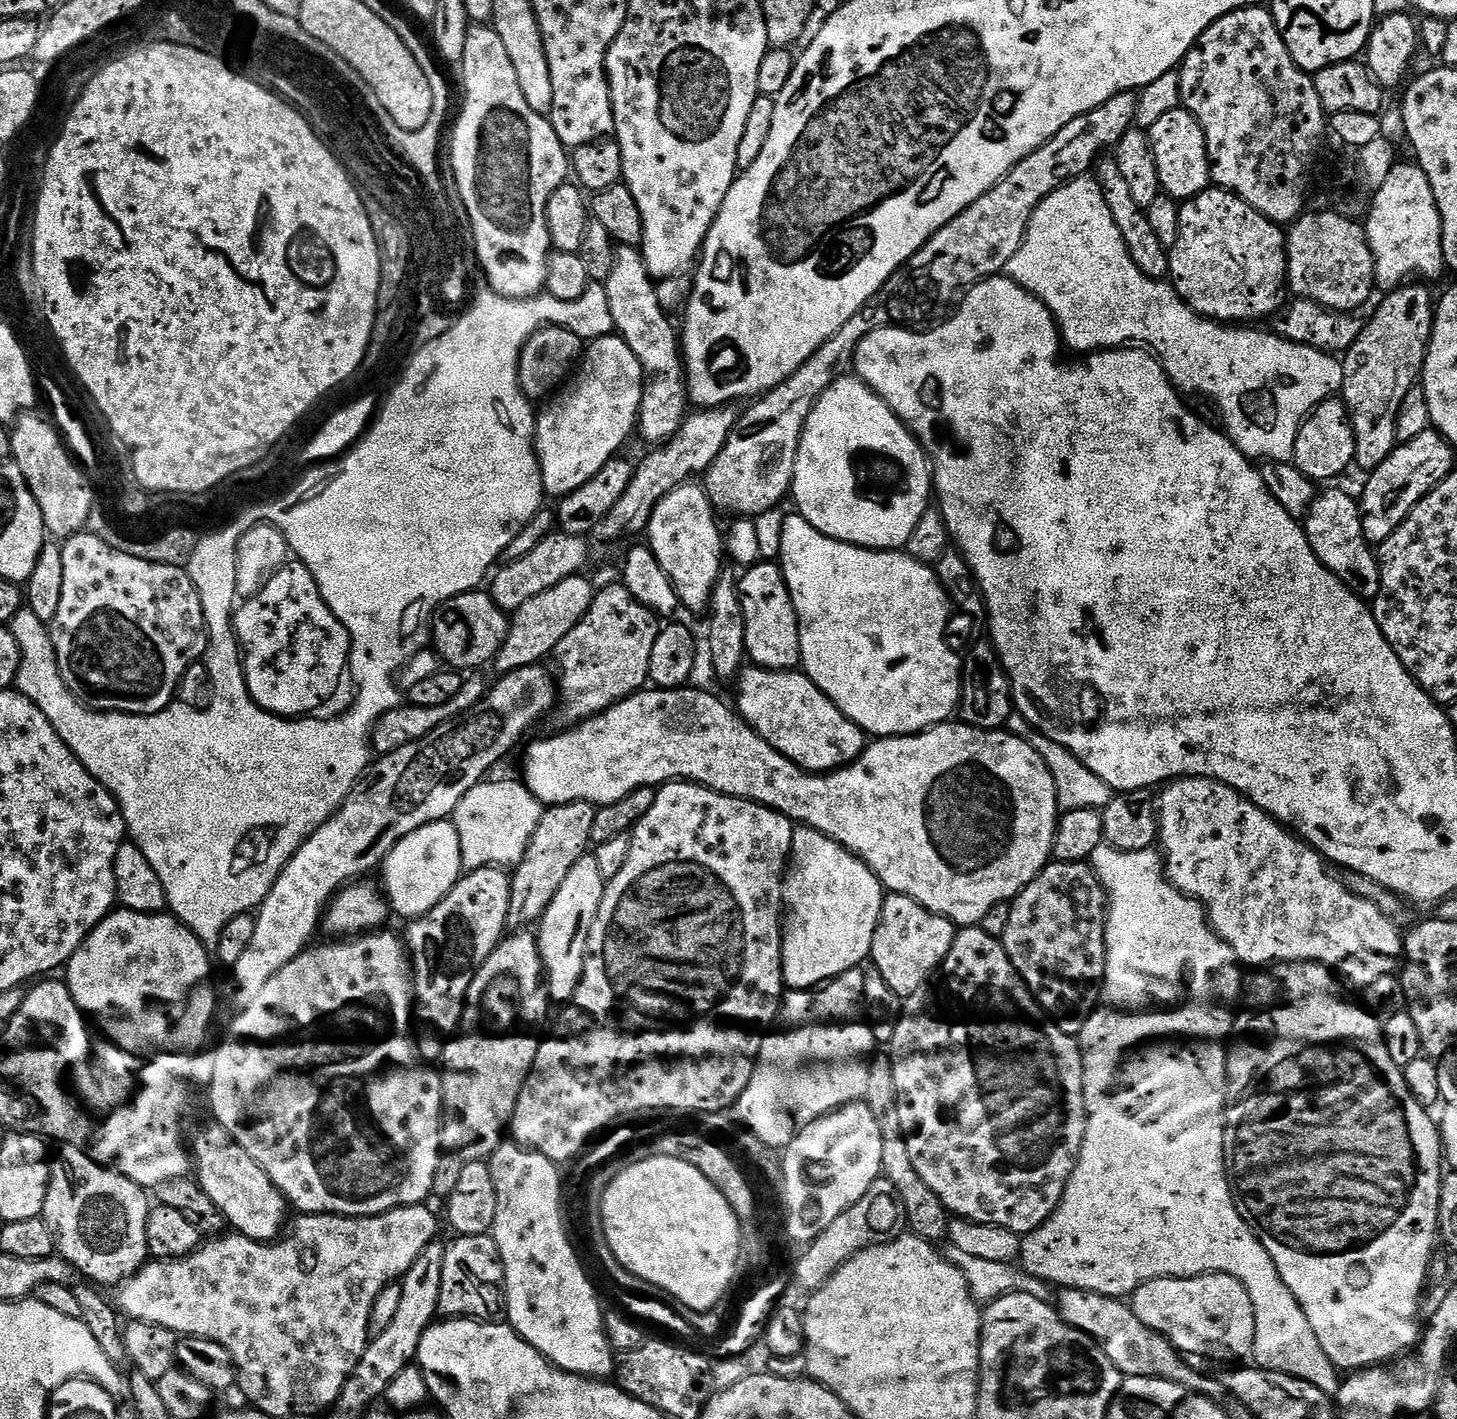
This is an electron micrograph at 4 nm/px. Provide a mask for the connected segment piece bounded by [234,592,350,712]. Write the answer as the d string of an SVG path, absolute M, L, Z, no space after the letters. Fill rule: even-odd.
M319 592L317 596L312 596L312 600L316 600L316 612L312 612L312 616L304 616L308 624L288 624L284 616L276 616L276 620L272 620L272 615L268 616L268 620L259 619L260 624L244 624L244 616L240 616L240 621L234 624L240 636L244 636L244 644L248 644L248 684L252 684L252 692L256 692L256 700L260 700L260 704L268 704L268 708L276 708L276 712L301 712L305 711L305 708L312 708L313 704L324 701L324 696L332 691L332 684L336 684L336 676L340 676L340 664L344 664L346 650L350 649L346 626L340 619L328 616L330 609L326 606L326 602L322 602L322 594ZM324 624L328 624L328 632L320 632ZM288 628L316 628L316 632L288 632Z

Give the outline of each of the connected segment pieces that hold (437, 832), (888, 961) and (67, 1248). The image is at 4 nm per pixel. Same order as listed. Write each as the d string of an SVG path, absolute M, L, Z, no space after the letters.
M451 819L435 820L406 834L406 838L398 841L391 852L384 857L382 861L382 873L384 872L382 891L395 915L397 912L400 916L408 916L407 918L425 916L430 910L434 910L434 906L438 906L438 902L442 902L442 898L446 898L446 894L450 894L450 890L459 882L465 871L462 862L462 846L458 842L459 833L459 827Z
M888 894L884 897L880 921L876 923L876 933L872 939L871 963L886 978L886 986L902 998L912 996L927 984L932 973L937 971L940 963L950 954L957 925L937 912L926 910L914 898Z
M60 1146L57 1149L50 1160L50 1178L42 1213L42 1218L56 1243L56 1252L60 1259L72 1265L79 1275L81 1272L88 1279L85 1281L96 1286L119 1286L134 1273L139 1272L150 1260L146 1242L146 1222L150 1211L149 1193L130 1182L130 1178L111 1172L98 1162L94 1162L88 1153L80 1148Z

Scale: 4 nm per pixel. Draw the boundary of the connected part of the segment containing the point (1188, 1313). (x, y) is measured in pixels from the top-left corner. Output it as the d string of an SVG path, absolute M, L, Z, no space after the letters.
M1206 1274L1186 1278L1158 1278L1137 1288L1130 1297L1134 1314L1150 1330L1162 1335L1180 1354L1189 1352L1192 1356L1213 1356L1216 1360L1236 1360L1248 1356L1254 1346L1254 1306L1250 1294L1238 1278L1230 1274Z

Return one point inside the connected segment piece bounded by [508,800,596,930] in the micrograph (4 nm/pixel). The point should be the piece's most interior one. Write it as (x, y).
(562, 836)

